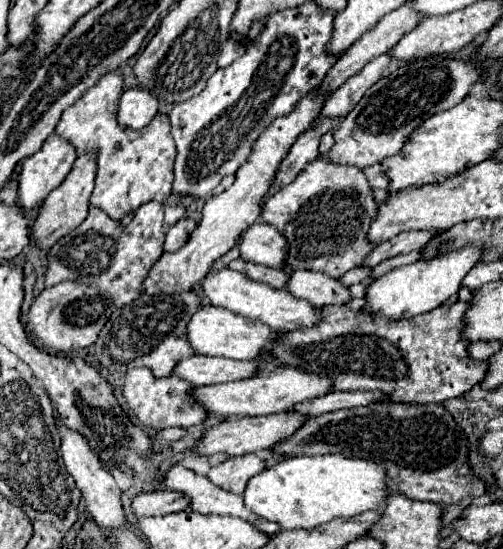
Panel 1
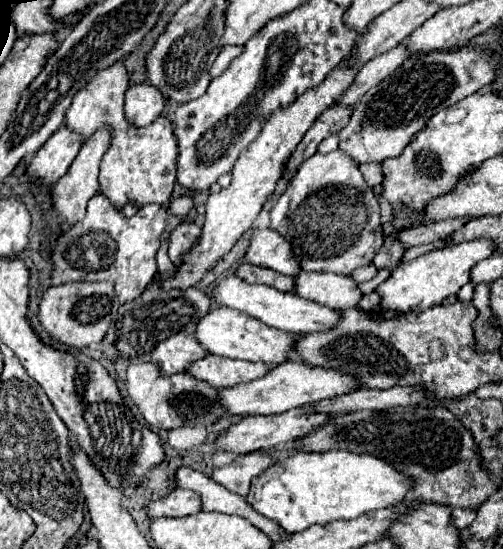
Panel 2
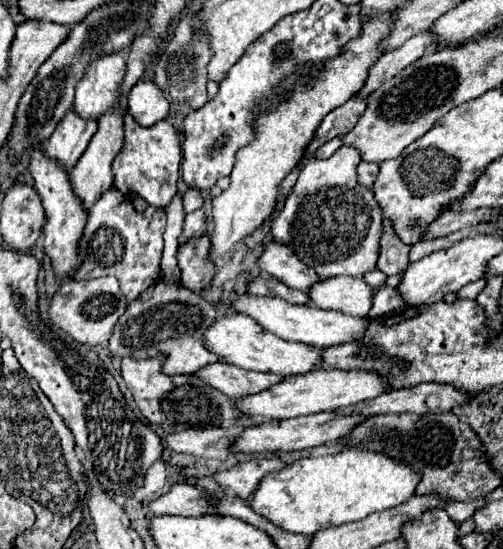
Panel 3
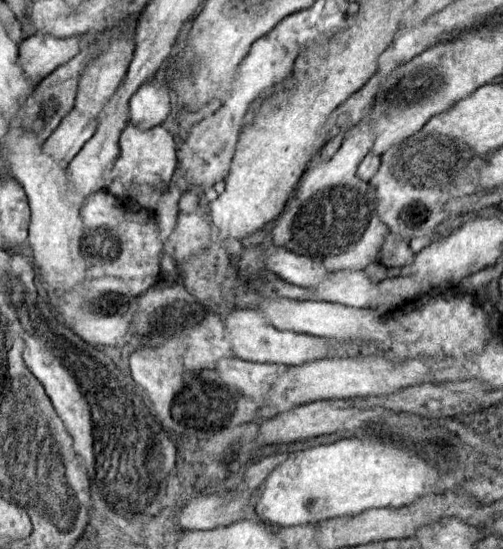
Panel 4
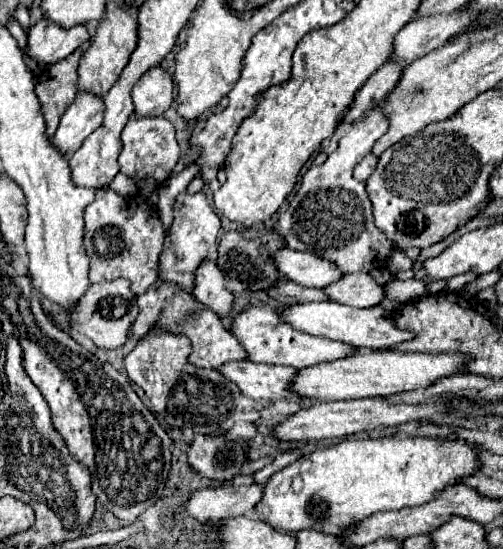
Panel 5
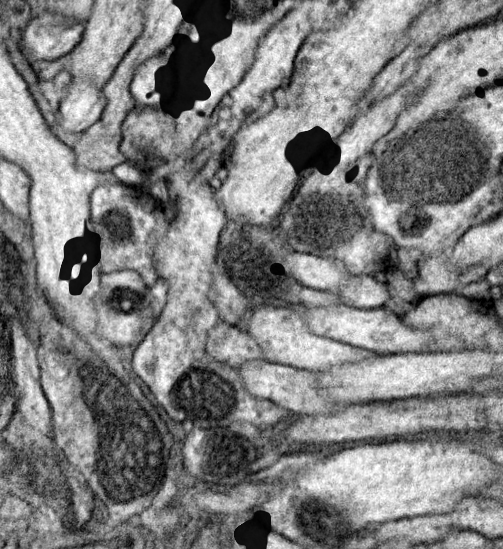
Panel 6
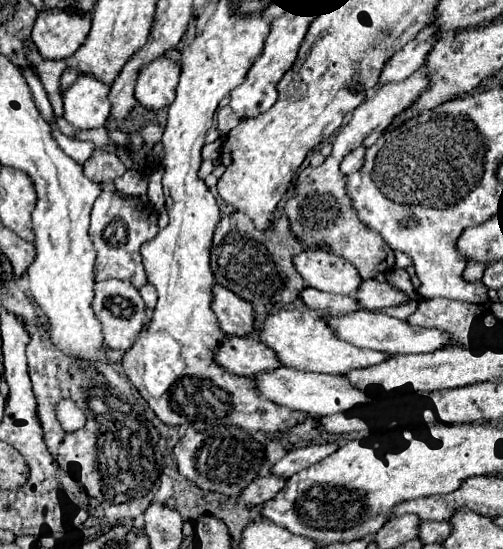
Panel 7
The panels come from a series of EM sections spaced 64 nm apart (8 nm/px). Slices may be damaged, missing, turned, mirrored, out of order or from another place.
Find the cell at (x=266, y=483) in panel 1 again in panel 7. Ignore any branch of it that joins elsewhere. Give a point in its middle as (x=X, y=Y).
(x=350, y=494)

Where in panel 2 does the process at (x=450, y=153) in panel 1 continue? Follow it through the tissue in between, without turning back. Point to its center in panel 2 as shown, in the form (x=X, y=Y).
(x=458, y=139)

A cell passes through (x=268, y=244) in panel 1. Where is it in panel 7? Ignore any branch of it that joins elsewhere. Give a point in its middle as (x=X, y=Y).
(x=322, y=270)

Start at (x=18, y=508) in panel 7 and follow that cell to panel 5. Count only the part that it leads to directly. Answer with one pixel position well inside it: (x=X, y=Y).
(x=26, y=457)

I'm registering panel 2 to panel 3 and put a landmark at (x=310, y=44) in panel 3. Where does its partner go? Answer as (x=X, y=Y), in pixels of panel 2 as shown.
(x=309, y=40)

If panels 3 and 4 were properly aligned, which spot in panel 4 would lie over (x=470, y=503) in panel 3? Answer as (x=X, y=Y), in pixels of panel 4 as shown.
(x=480, y=510)

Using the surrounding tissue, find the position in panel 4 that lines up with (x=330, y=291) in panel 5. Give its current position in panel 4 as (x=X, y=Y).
(x=333, y=292)

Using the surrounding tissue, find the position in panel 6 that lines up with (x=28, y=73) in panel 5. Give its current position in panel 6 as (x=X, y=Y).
(x=20, y=75)

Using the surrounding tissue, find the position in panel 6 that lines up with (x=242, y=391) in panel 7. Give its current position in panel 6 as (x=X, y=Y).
(x=241, y=385)

